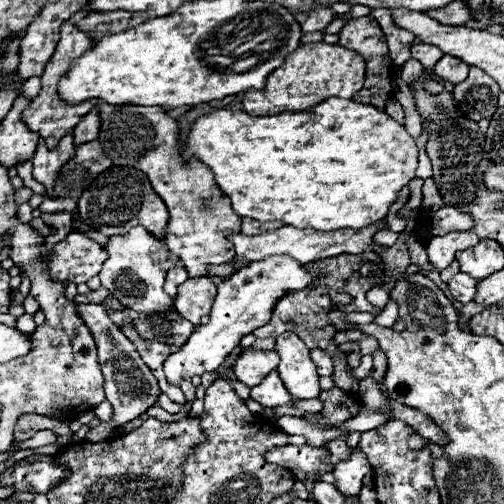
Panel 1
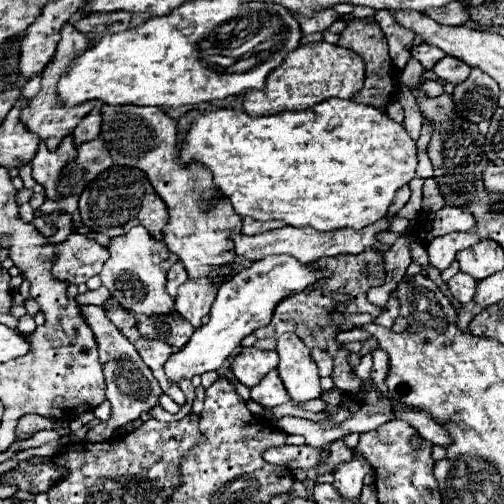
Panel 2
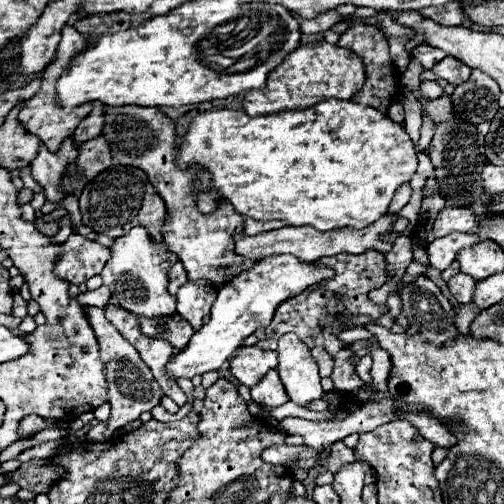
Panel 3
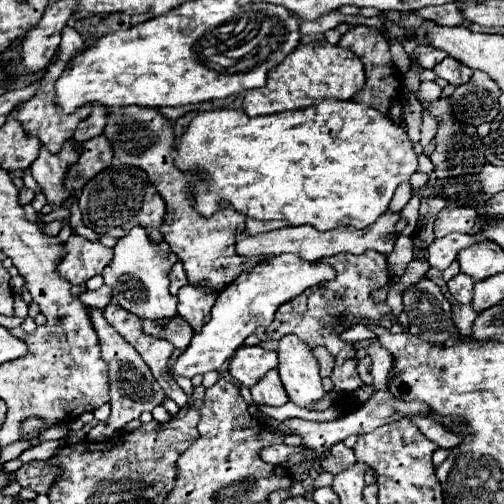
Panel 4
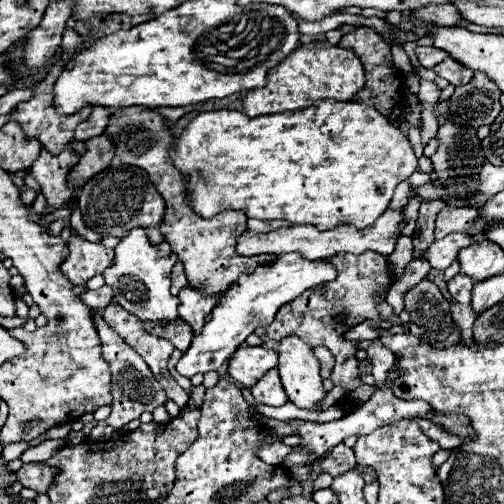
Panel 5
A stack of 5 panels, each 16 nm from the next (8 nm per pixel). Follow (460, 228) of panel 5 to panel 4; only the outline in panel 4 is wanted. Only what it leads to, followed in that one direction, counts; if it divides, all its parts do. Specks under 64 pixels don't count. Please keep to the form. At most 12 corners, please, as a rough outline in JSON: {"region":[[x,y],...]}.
{"region":[[446,206],[436,216],[434,236],[470,232],[478,212]]}

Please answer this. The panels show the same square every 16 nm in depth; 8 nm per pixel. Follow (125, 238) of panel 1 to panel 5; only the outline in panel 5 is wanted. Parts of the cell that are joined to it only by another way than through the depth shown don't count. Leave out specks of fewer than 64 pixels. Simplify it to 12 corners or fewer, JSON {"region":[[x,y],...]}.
{"region":[[134,228],[104,270],[114,300],[152,324],[174,322],[172,258]]}

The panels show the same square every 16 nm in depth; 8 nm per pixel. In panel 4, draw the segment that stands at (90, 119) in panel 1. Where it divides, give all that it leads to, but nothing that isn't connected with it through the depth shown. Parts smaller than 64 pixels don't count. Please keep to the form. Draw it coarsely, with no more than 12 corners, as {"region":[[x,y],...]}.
{"region":[[94,104],[92,114],[76,132],[74,142],[100,136],[108,108]]}

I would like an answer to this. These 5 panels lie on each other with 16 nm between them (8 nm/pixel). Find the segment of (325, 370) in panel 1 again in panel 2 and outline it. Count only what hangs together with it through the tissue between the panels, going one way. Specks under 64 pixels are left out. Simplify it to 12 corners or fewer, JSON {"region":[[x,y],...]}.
{"region":[[312,348],[320,376],[332,374],[332,356],[326,350]]}

